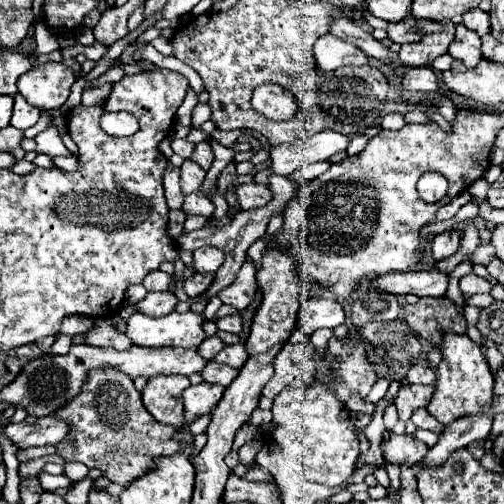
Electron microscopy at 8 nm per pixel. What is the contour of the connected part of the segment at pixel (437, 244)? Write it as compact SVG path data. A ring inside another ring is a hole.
M447 230L447 232L441 232L433 238L433 244L431 244L431 254L435 260L441 260L441 258L447 258L451 254L457 252L461 244L461 234L457 230Z

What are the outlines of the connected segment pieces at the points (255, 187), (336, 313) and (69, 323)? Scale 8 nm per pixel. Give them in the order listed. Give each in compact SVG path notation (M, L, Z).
M237 184L235 194L237 194L237 202L241 210L261 208L271 200L271 192L259 184Z
M309 298L301 302L297 313L297 327L305 334L313 334L319 328L337 328L345 322L345 310L337 300Z
M67 316L65 320L63 320L63 326L61 326L61 332L59 334L83 334L83 332L87 332L89 328L93 326L93 318L89 318L89 316Z

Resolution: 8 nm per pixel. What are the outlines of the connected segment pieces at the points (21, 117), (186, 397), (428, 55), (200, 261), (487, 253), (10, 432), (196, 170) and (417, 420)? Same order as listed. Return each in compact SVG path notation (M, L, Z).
M21 94L15 96L15 108L13 108L13 118L11 118L13 126L25 130L25 128L33 126L39 116L41 116L41 110L37 110L35 106L29 106L29 102L25 102L25 98L21 98Z
M201 382L183 390L183 404L185 404L185 418L191 422L199 414L209 414L223 396L221 384Z
M425 34L417 44L403 44L399 50L399 60L403 66L431 66L433 60L447 52L453 42L453 34Z
M203 246L193 252L193 264L195 270L205 274L205 272L217 272L217 268L223 264L223 250L217 250L215 246Z
M481 244L475 252L473 252L473 256L471 256L471 260L473 260L473 264L483 264L483 266L487 266L491 260L493 260L493 256L495 256L495 250L493 250L493 246L491 244Z
M57 416L39 418L35 426L19 422L19 424L9 424L5 428L5 436L9 436L9 440L21 448L49 446L49 444L57 446L61 438L65 438L65 434L69 434L69 424L61 422L61 418Z
M187 158L183 162L183 166L181 166L181 188L183 188L183 192L185 194L197 192L199 186L201 186L201 182L203 182L203 178L205 178L205 174L207 172L197 162L193 162L191 158Z
M417 408L417 410L413 412L411 420L413 420L413 424L415 424L417 428L425 428L425 430L431 430L431 432L435 432L435 434L441 434L441 432L445 430L445 426L441 426L425 408Z

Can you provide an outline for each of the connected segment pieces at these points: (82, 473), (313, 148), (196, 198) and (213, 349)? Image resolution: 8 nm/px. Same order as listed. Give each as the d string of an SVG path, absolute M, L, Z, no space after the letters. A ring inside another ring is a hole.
M69 462L69 464L65 464L65 474L69 476L71 482L79 482L89 474L89 468L81 466L79 462Z
M321 130L307 140L293 140L281 146L271 146L271 172L291 176L301 166L331 158L335 152L345 150L349 138L335 130Z
M191 194L189 200L183 202L183 212L185 214L203 214L203 216L211 216L215 210L215 206L209 200L203 200L201 194Z
M209 336L209 338L207 338L207 340L197 348L197 352L199 352L199 354L203 354L203 358L205 358L205 360L213 360L213 358L215 358L215 354L217 354L223 346L225 346L225 344L223 344L217 336Z

